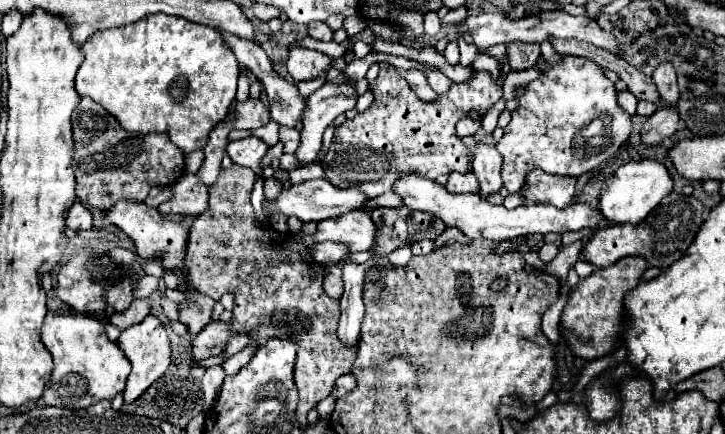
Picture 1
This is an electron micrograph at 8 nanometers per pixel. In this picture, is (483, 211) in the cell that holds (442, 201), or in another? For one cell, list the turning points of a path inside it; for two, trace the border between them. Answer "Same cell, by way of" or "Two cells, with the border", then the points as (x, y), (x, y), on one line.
Same cell, by way of (462, 211)

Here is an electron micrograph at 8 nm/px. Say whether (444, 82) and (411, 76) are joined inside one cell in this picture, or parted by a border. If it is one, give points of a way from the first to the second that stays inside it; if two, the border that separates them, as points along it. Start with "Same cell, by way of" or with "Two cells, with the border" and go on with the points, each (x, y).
Two cells, with the border (425, 73), (430, 87), (440, 96)

